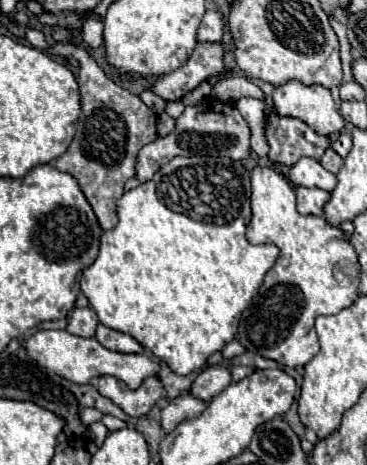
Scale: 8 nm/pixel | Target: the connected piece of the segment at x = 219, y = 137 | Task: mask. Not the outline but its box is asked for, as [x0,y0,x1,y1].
[137,97,251,181]

